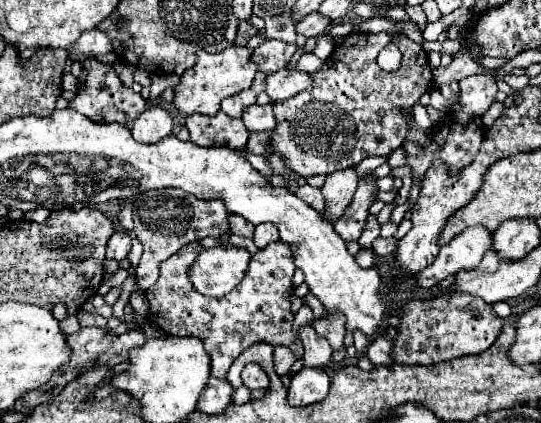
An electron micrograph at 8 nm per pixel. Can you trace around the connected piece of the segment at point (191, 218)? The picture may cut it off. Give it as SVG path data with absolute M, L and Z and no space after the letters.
M158 189L146 191L132 199L134 203L134 235L142 241L144 253L136 267L136 285L146 291L158 281L158 265L166 261L170 255L180 251L182 245L192 241L202 241L204 237L218 237L228 231L230 211L220 199L198 199L182 189Z

